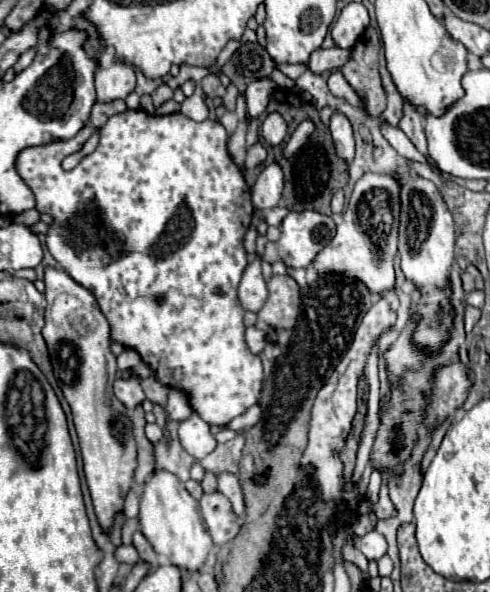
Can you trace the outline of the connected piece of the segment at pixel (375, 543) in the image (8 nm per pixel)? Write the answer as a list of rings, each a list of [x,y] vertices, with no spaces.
[[[373,530],[359,538],[359,550],[365,554],[367,560],[379,560],[387,552],[387,542],[377,530]]]

